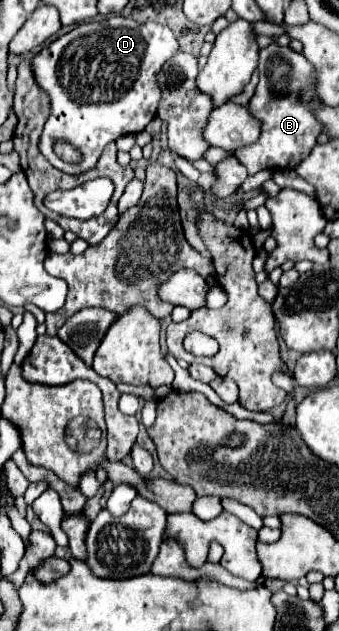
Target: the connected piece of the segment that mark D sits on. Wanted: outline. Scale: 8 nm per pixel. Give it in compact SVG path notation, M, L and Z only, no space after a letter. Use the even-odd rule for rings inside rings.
M125 16L85 22L45 46L33 58L37 84L51 96L51 116L39 138L39 152L65 174L91 170L109 142L123 134L139 134L155 118L161 98L157 72L177 50L179 44L169 26L139 24ZM57 138L71 140L81 150L81 164L67 164L55 156L53 140Z

